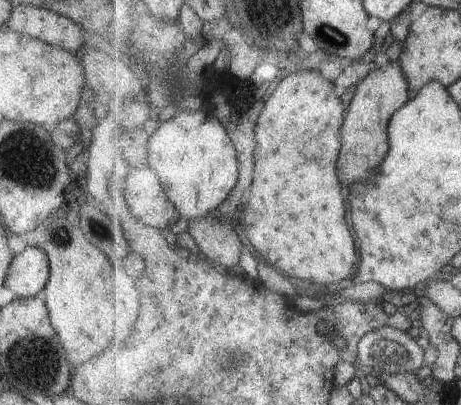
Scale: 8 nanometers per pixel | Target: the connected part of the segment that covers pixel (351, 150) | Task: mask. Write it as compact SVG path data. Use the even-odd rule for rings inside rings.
M398 59L373 70L357 86L342 129L343 147L339 158L339 180L343 182L343 188L353 188L355 182L367 180L373 174L375 166L379 166L385 160L390 150L388 128L391 118L410 100L409 80Z

